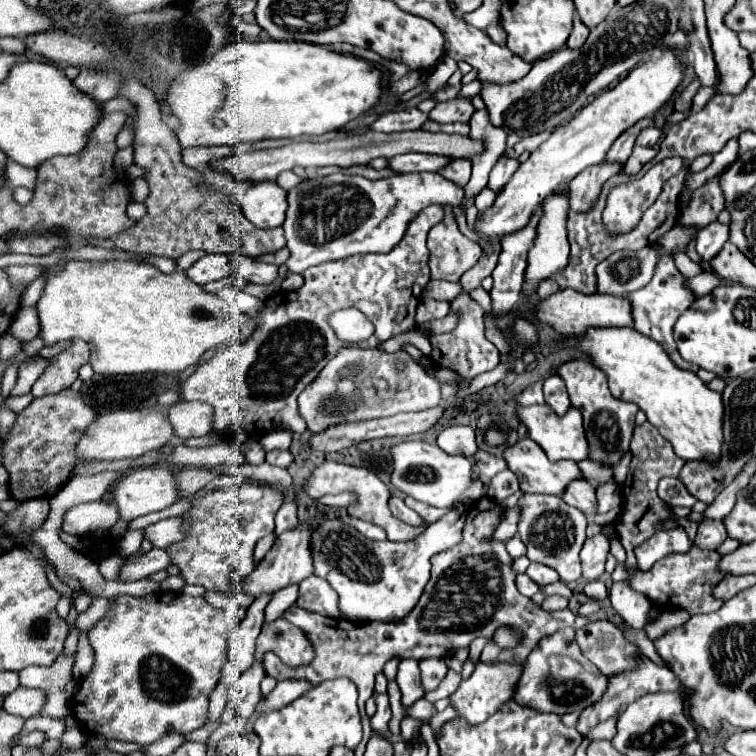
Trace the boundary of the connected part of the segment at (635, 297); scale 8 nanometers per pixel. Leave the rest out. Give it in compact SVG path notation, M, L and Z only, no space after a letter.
M666 257L666 259L662 259L662 261L656 265L654 277L652 277L652 281L650 281L646 287L642 287L642 289L638 289L638 291L626 293L624 299L630 301L632 317L634 317L634 327L636 327L640 333L644 333L644 335L652 337L654 341L658 341L658 343L664 347L664 351L670 355L670 359L672 359L678 367L688 369L688 371L694 371L694 373L700 369L696 363L684 361L684 359L680 357L680 353L678 353L678 349L676 349L676 341L674 341L674 337L672 337L672 327L674 327L676 319L696 301L696 295L694 295L694 293L690 291L690 287L688 287L688 279L684 279L684 275L674 267L674 259L672 259L672 257Z

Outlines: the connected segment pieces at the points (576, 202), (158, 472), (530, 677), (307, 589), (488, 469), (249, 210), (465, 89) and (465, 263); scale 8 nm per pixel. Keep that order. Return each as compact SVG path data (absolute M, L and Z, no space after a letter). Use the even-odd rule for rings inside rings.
M598 163L594 167L584 169L580 175L576 175L576 179L572 179L572 183L568 183L570 187L570 209L574 211L586 211L588 207L592 207L592 203L596 201L596 195L600 193L602 183L616 175L624 165L620 163Z
M162 465L132 469L126 473L124 479L120 479L116 483L116 489L112 489L112 495L114 495L114 501L118 503L118 509L120 509L120 521L132 521L140 515L162 511L178 499L176 475L172 469L162 467Z
M566 627L556 631L550 637L540 639L536 649L530 653L522 679L516 687L514 701L544 713L556 713L556 715L566 715L566 713L580 713L586 707L598 703L608 689L608 677L600 675L588 659L580 653L574 641L574 627Z
M310 575L306 581L300 583L298 603L304 609L316 611L326 617L338 617L336 611L336 593L328 587L326 581L320 581L316 575Z
M478 449L478 451L472 455L472 461L474 461L474 465L478 467L478 473L480 473L480 477L484 479L484 483L488 483L496 473L500 473L500 471L506 469L506 467L504 467L504 461L502 461L500 457L494 457L494 455L490 455L488 451L484 451L484 449Z
M260 181L246 189L242 211L256 227L280 227L284 223L286 209L286 191L274 181Z
M478 79L465 84L462 86L461 91L458 93L457 97L468 97L468 98L473 98L474 95L477 95L480 93L482 89L482 82Z
M444 205L444 219L428 233L432 279L458 281L482 253L482 247L460 233L452 205Z

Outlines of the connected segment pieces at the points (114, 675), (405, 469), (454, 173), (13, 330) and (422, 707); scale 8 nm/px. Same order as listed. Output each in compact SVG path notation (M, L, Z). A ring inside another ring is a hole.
M162 591L146 597L118 595L112 609L90 629L88 641L94 649L94 665L80 681L80 689L72 695L70 711L90 733L106 739L134 741L144 747L166 733L186 735L208 721L210 693L214 691L228 657L228 627L224 613L210 607L204 597Z
M406 441L392 449L394 471L392 485L414 499L432 507L452 507L460 501L478 501L484 497L484 483L472 479L472 461L464 455L448 455L438 445L426 441Z
M452 159L444 169L438 171L438 175L442 175L444 179L452 181L458 187L464 187L470 179L470 169L472 169L470 159Z
M30 307L30 309L20 309L8 329L8 333L12 337L16 337L20 343L28 343L32 341L34 337L38 337L40 333L40 321L38 321L38 315L36 315L36 309Z
M420 699L416 701L412 707L410 707L410 715L412 718L424 720L432 717L436 714L436 708L433 703L428 703L426 699Z

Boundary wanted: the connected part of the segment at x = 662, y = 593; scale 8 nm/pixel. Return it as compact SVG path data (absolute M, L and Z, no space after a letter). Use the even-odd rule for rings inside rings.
M692 545L688 549L688 553L672 553L660 561L656 561L656 565L648 573L636 571L636 575L632 577L632 587L636 591L640 591L642 595L646 595L650 599L652 607L656 607L658 611L684 609L690 615L712 613L724 605L724 599L714 597L716 585L726 577L726 573L720 571L720 567L718 567L720 559L722 559L722 555L718 551L704 551L696 545Z

